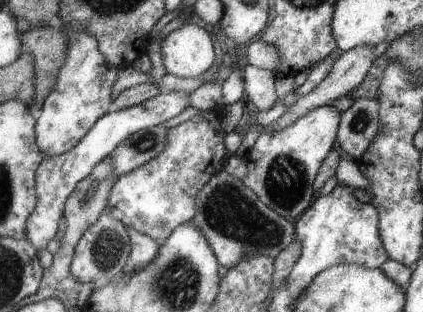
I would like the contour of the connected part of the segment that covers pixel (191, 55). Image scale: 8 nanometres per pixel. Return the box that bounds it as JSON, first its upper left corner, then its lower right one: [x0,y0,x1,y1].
[161,23,215,78]

